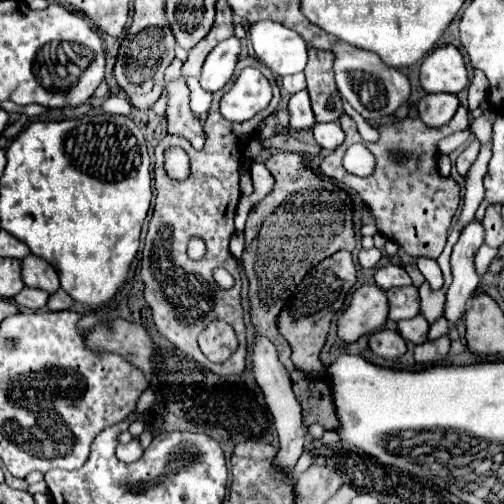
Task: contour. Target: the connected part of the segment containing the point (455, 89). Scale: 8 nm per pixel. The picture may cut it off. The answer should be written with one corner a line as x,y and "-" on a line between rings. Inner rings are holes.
444,44
424,58
420,66
420,86
428,94
458,94
468,86
468,70
456,46

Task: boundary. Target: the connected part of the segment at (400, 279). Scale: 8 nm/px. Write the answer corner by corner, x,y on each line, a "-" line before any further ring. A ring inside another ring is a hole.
388,264
384,268
378,268
374,278
376,278
376,284
382,290
390,290
394,286
408,286
408,284
412,284
408,272
402,266
396,266
396,264

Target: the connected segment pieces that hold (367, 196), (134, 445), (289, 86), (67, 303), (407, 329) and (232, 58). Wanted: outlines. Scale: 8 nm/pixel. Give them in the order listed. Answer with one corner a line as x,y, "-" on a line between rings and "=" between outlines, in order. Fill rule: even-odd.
458,106
454,118
440,128
430,128
418,118
404,118
394,124
376,126
378,132
382,134
378,144
364,142
358,134
354,120
346,114
340,118
340,126
346,134
346,140
330,156
322,160
320,170
326,176
332,176
338,182
344,182
346,186
358,190
362,200
370,206
370,212
376,218
376,226
380,234
404,246
404,250
414,258
424,256
424,258
436,260
446,246
448,228
460,202
460,186
456,184
456,180
442,178
438,174
438,166
436,166
438,148
436,146
444,136
468,128
466,106
-
358,140
366,144
366,148
376,156
376,170
372,176
366,176
366,178
354,176
346,172
346,168
342,166
342,156
346,148
=
134,438
132,442
128,442
128,444
118,444
116,446
116,456
118,456
118,460
122,460
122,462
136,462
140,456
142,456
142,446
140,446
140,440
138,438
=
302,72
296,74
296,76
288,76
288,78
284,78
282,84
284,84
284,90
290,92
290,94
294,94
294,92
306,88
306,80
304,80
304,74
302,74
=
58,290
58,292
50,294
46,308
48,308
48,310
52,310
52,312
56,312
56,310
68,310
72,304
74,304
74,302
72,302
72,298
68,296
68,292
=
422,314
398,322
400,336
408,342
414,342
414,344
422,344
428,338
428,328
430,328
430,324
=
236,36
220,42
206,58
200,74
200,86
206,92
218,92
224,88
226,80
230,80
234,66
236,66
236,56
240,52
240,40

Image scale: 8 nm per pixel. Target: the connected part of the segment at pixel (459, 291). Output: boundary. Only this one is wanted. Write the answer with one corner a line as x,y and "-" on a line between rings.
472,220
462,228
460,238
452,248
450,266
454,280
446,294
446,318
452,322
464,316
466,304
478,286
480,276
474,270
474,256
482,244
484,244
484,226
478,220

